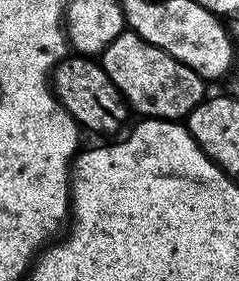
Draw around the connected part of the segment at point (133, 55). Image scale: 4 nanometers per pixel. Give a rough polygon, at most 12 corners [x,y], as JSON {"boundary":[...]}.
{"boundary":[[131,31],[102,68],[144,117],[180,121],[206,97],[193,69]]}

